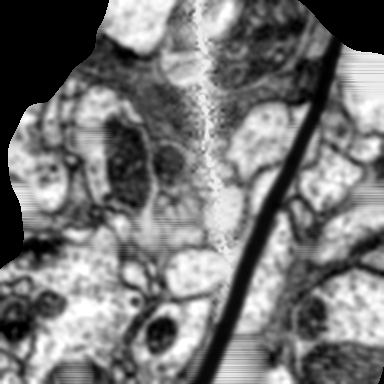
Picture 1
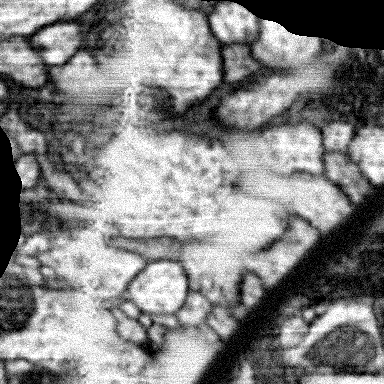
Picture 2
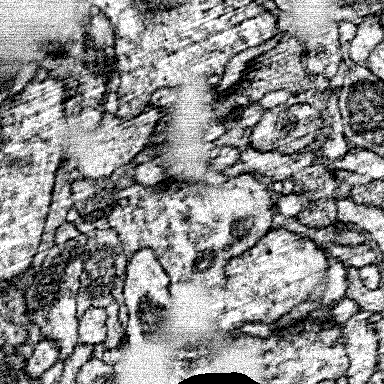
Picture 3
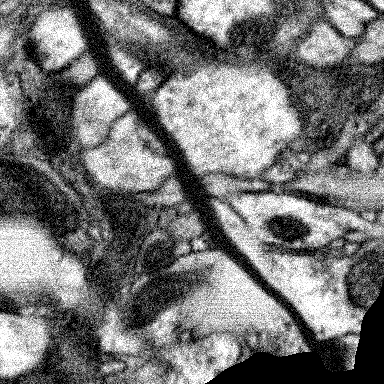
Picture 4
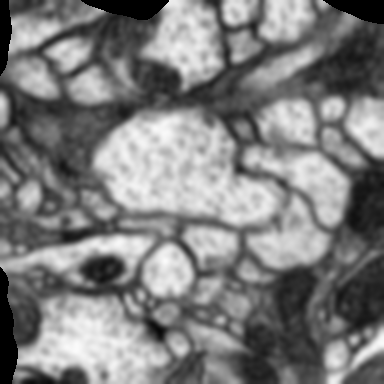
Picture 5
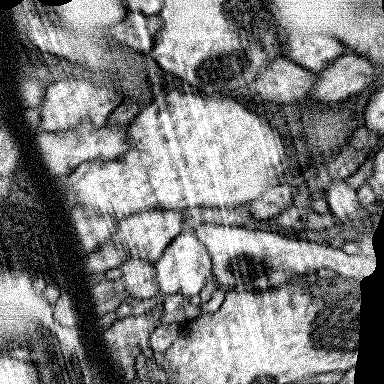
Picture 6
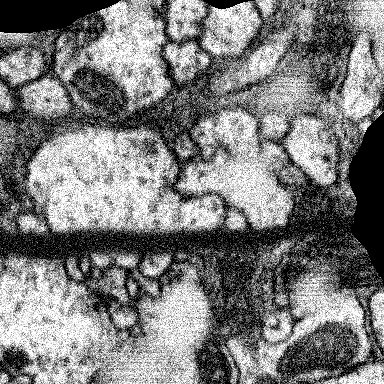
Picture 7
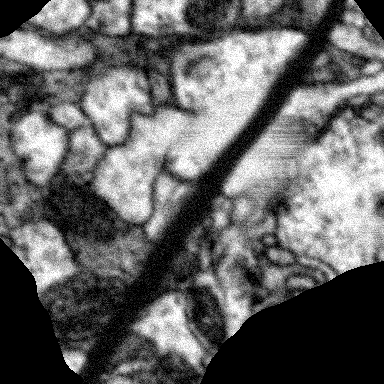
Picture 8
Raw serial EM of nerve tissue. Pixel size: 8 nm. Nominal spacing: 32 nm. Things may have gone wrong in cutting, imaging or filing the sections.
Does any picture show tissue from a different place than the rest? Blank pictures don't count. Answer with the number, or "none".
3

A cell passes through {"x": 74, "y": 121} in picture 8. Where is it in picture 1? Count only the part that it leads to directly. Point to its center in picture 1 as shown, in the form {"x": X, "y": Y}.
{"x": 366, "y": 149}

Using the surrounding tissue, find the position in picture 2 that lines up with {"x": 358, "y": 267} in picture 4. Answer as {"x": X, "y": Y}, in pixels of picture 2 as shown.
{"x": 24, "y": 294}

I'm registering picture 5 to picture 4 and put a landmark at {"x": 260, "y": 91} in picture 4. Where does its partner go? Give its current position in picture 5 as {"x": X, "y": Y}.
{"x": 138, "y": 134}

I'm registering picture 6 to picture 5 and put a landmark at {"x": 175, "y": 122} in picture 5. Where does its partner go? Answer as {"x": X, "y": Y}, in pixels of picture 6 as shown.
{"x": 196, "y": 113}

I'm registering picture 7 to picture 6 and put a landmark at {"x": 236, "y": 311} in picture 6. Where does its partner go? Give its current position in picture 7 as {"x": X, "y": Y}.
{"x": 50, "y": 278}

